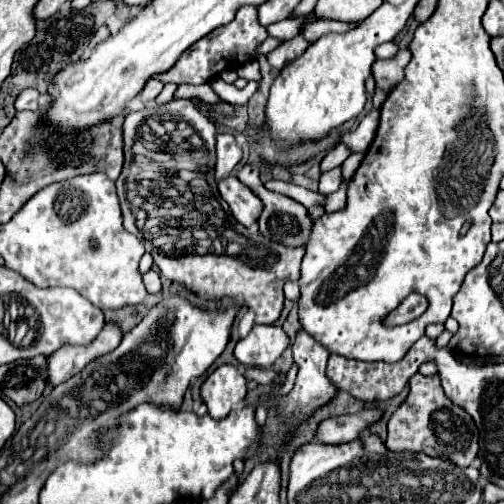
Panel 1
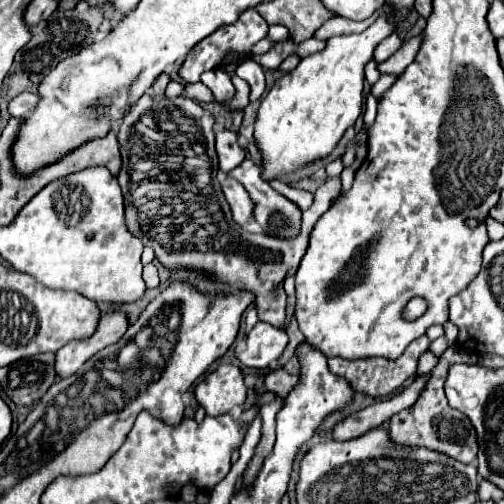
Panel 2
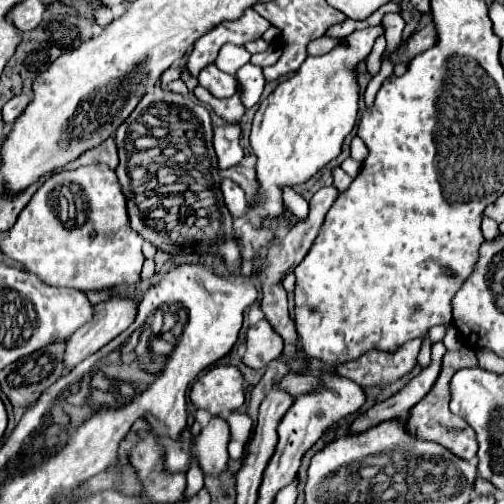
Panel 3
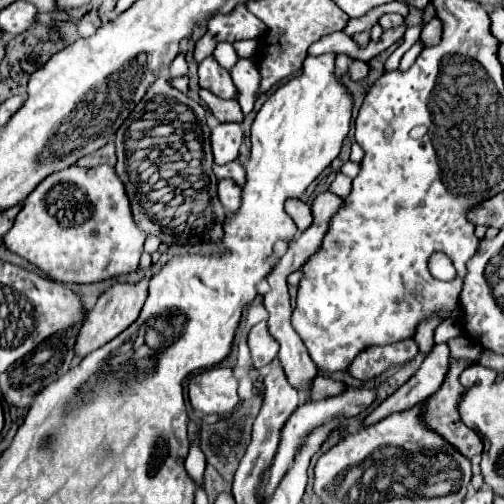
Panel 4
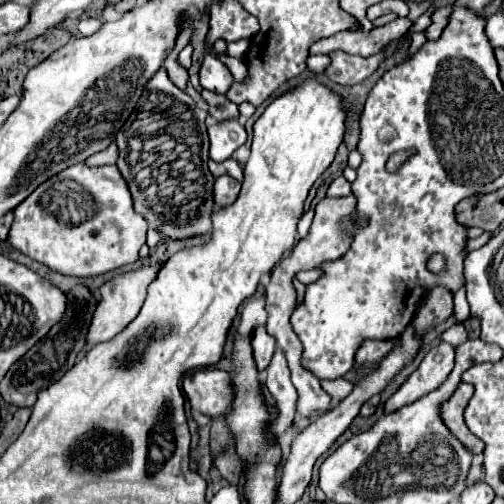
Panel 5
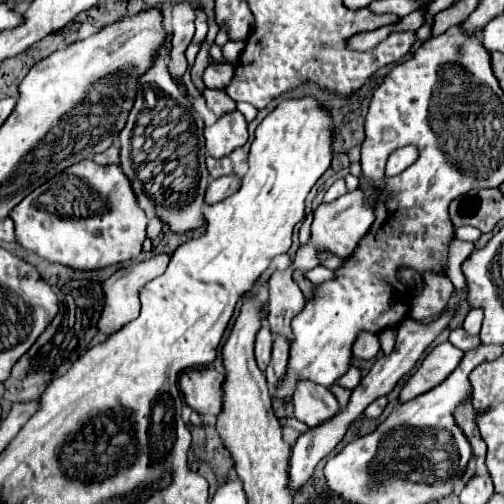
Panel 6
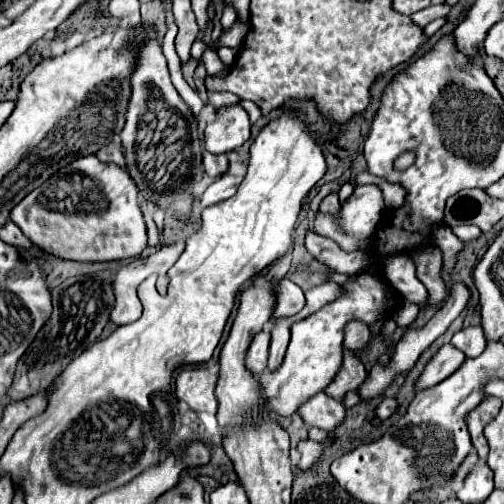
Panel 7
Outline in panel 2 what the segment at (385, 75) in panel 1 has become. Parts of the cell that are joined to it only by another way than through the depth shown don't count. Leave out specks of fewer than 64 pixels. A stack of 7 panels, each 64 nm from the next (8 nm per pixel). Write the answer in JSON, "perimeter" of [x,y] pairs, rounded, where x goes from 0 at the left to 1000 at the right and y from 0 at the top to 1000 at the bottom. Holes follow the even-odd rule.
{"perimeter":[[[825,71],[825,75],[810,79],[810,83],[802,83],[798,95],[794,95],[786,107],[778,107],[770,119],[762,119],[762,123],[750,127],[750,143],[754,143],[754,147],[794,151],[794,147],[806,139],[806,131],[821,119],[829,91],[833,91],[833,71]]]}

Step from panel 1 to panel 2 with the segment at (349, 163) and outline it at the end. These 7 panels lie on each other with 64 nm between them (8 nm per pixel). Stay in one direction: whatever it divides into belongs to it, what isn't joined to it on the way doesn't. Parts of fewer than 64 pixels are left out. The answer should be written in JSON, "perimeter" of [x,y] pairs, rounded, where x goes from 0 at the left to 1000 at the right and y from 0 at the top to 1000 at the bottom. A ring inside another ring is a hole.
{"perimeter":[[[706,310],[706,313],[702,313],[702,321],[679,337],[679,377],[675,377],[675,389],[679,389],[683,381],[690,381],[690,373],[698,369],[698,357],[702,357],[702,341],[706,341],[706,333],[710,333],[714,325],[718,325],[718,317]]]}

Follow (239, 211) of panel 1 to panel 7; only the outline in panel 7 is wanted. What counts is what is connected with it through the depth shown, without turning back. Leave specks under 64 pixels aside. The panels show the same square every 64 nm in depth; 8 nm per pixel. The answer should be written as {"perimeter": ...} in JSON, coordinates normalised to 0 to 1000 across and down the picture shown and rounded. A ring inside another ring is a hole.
{"perimeter":[[[460,345],[437,349],[437,353],[433,353],[429,361],[421,361],[421,365],[409,373],[409,381],[401,385],[401,397],[397,397],[401,413],[421,409],[421,405],[433,405],[433,401],[440,401],[440,397],[464,389],[468,377],[472,377],[472,369],[476,369],[476,361],[480,361],[476,349],[460,349]]]}

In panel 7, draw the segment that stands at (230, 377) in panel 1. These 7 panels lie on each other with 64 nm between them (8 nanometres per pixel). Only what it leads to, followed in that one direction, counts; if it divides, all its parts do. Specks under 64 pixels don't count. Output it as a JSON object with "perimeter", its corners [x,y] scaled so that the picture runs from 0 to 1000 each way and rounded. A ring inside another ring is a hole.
{"perimeter":[[[377,730],[361,734],[349,750],[349,786],[369,798],[385,817],[417,817],[429,821],[429,758],[433,742],[421,742],[409,730]]]}

